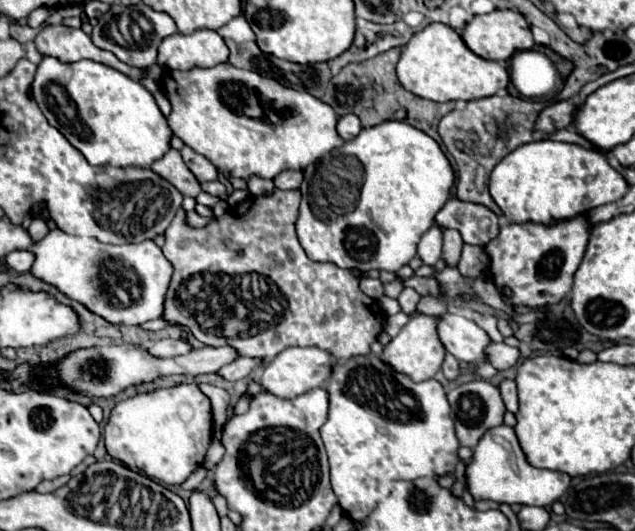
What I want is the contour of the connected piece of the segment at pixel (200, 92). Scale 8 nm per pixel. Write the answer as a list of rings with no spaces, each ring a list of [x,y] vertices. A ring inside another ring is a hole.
[[[219,63],[209,69],[193,67],[189,71],[169,69],[163,79],[163,91],[171,103],[167,117],[171,131],[187,147],[207,157],[219,171],[231,177],[245,181],[251,175],[275,179],[287,169],[303,171],[345,143],[335,129],[339,117],[327,103],[307,91],[283,87],[275,79],[237,69],[231,63]],[[239,87],[243,87],[243,91],[239,91]],[[247,87],[255,87],[259,95]],[[267,103],[287,103],[287,107],[295,107],[295,115],[291,115],[287,123],[279,123],[283,113]]]

